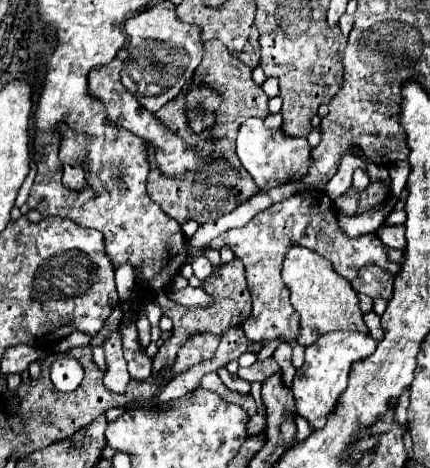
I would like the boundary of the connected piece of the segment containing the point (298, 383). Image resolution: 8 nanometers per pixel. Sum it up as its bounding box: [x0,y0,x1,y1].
[292,332,376,430]

